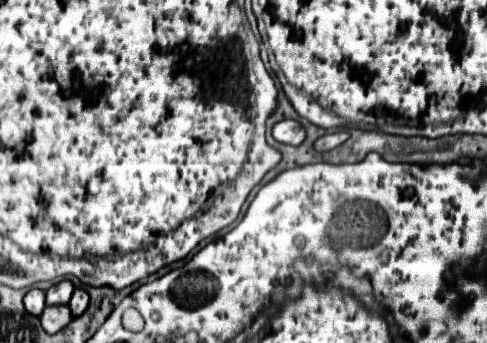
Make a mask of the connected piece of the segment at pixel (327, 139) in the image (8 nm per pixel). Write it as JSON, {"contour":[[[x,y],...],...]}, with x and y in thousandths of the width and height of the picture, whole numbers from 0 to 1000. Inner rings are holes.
{"contour":[[[686,385],[686,391],[665,391],[645,414],[645,437],[653,443],[669,443],[682,437],[690,426],[698,426],[706,408],[715,402],[715,385]]]}

